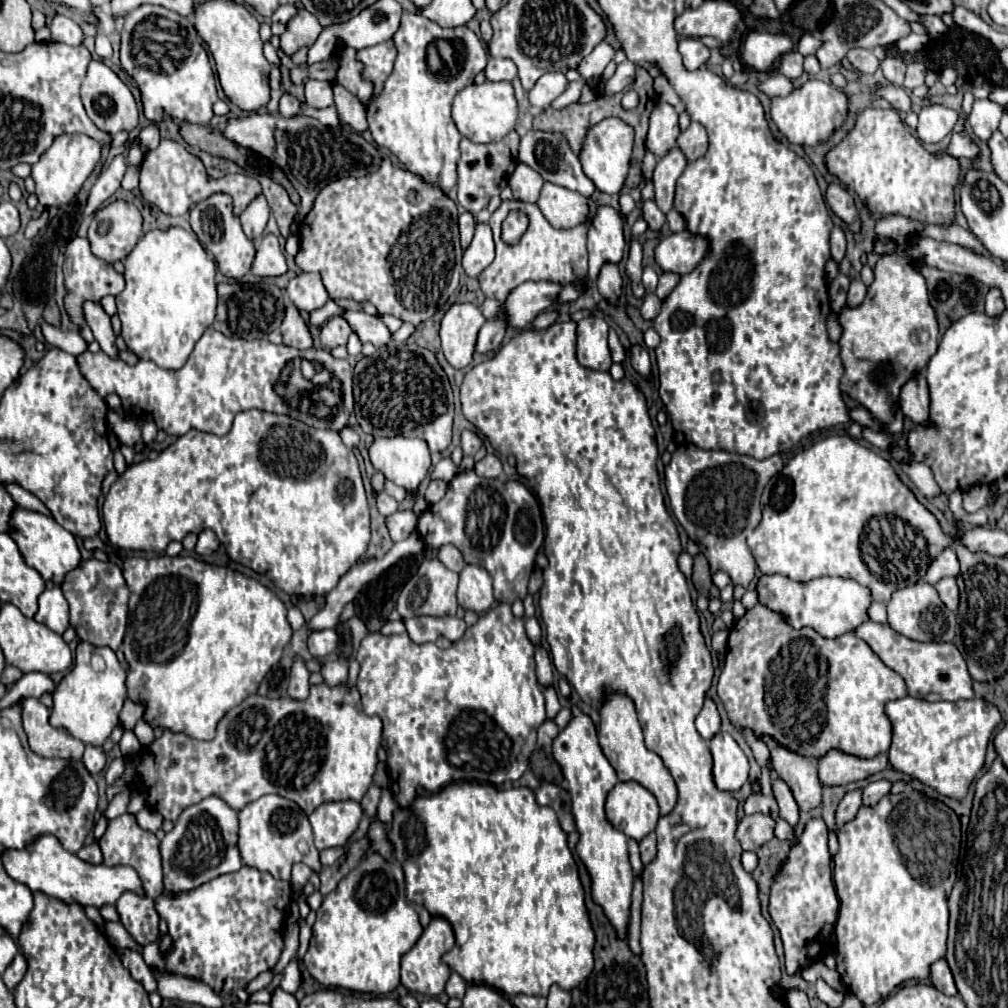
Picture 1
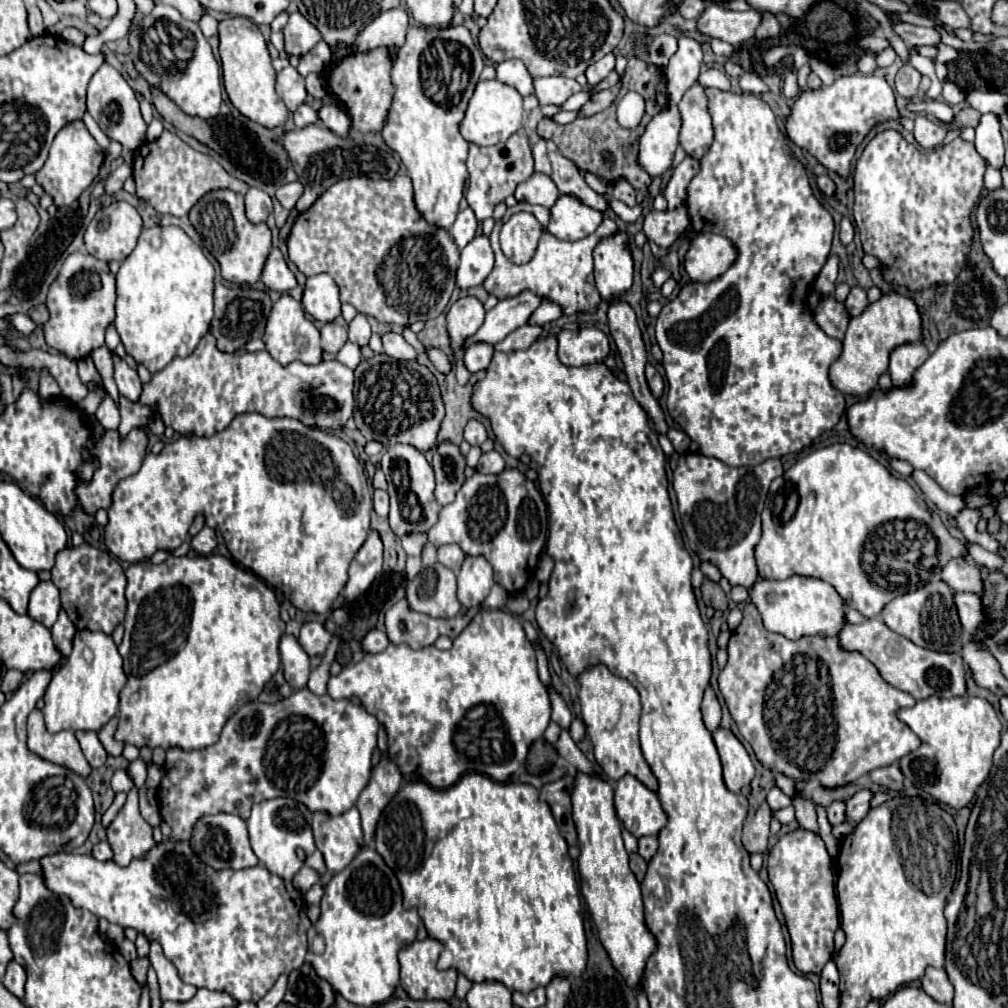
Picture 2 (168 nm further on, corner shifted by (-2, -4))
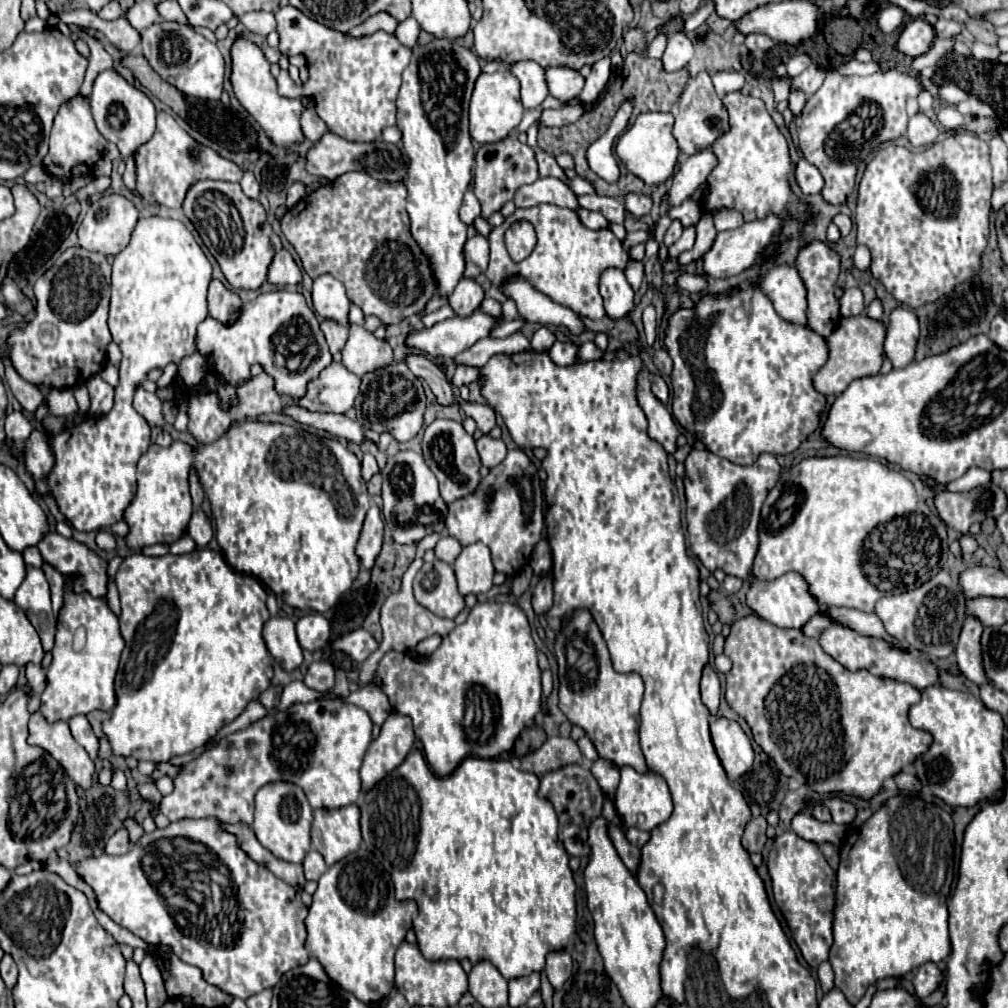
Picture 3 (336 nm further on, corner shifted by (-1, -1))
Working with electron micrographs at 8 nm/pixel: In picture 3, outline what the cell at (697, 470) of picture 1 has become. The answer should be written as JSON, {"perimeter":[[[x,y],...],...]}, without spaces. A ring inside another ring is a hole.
{"perimeter":[[[691,450],[685,460],[685,468],[687,476],[683,482],[691,552],[711,572],[721,568],[725,574],[745,578],[751,572],[751,564],[759,546],[757,524],[761,506],[781,474],[775,454],[765,452],[751,466],[739,466],[707,450]]]}

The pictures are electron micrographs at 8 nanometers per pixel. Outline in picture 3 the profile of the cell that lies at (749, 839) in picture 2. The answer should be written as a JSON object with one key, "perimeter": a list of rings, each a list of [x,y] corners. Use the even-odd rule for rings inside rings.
{"perimeter":[[[753,818],[753,820],[745,826],[741,844],[743,844],[743,848],[745,848],[749,854],[751,854],[751,852],[761,852],[761,850],[763,850],[765,842],[767,842],[765,830],[767,830],[765,818]]]}

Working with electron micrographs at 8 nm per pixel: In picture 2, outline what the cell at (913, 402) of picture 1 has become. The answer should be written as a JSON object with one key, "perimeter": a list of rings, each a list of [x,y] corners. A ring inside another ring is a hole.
{"perimeter":[[[906,343],[892,351],[890,355],[890,377],[894,387],[906,387],[912,383],[914,371],[930,357],[922,343]]]}

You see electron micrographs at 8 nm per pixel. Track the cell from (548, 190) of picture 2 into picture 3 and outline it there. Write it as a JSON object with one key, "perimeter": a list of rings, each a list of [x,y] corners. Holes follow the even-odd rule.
{"perimeter":[[[539,178],[533,184],[521,186],[515,194],[515,206],[529,208],[537,204],[557,204],[563,208],[577,210],[577,196],[573,190],[559,178]]]}

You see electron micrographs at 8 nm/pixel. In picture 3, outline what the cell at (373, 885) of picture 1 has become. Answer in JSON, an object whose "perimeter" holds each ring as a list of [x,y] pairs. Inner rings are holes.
{"perimeter":[[[361,848],[329,866],[319,878],[319,888],[305,918],[305,948],[343,990],[353,992],[361,1002],[379,1002],[393,988],[393,956],[415,914],[417,904],[413,900],[399,902],[393,894],[391,876],[371,852]]]}

